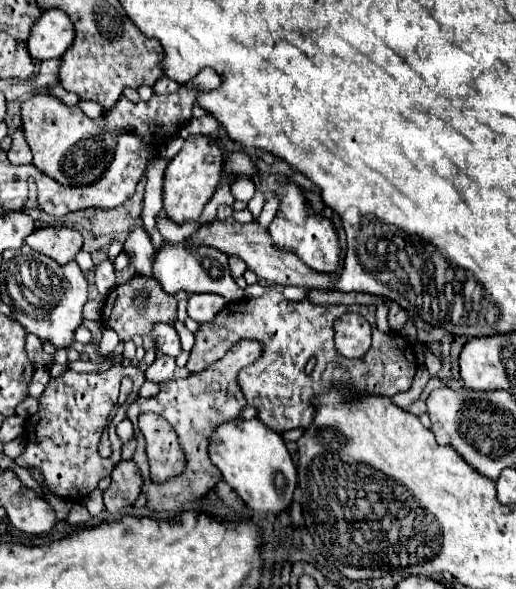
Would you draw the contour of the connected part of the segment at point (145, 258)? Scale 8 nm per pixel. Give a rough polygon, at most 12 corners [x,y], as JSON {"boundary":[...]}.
{"boundary":[[144,227],[130,231],[124,253],[140,275],[150,275],[156,249]]}

